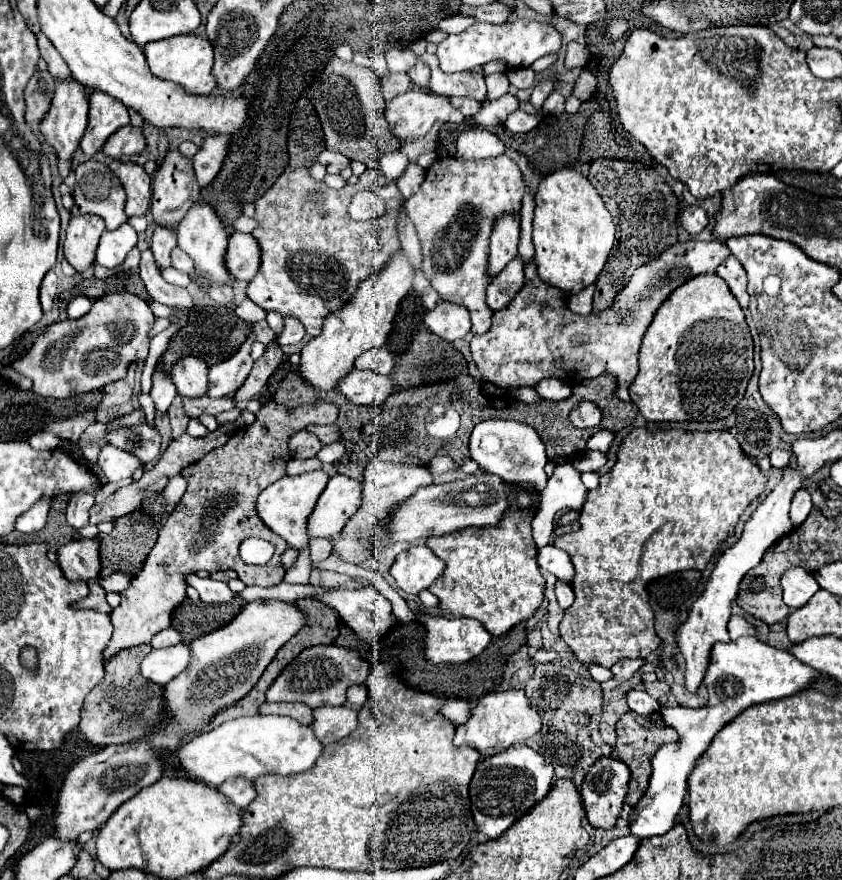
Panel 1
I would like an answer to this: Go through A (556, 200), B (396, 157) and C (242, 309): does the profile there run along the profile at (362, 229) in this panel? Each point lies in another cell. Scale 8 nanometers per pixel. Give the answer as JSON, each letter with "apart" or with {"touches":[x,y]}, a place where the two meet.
{"A":"apart","B":{"touches":[383,176]},"C":{"touches":[256,303]}}

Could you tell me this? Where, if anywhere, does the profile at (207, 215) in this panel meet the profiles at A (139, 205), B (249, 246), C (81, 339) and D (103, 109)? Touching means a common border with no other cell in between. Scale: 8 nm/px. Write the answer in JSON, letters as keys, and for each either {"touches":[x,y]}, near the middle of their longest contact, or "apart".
{"A":"apart","B":{"touches":[223,260]},"C":"apart","D":"apart"}

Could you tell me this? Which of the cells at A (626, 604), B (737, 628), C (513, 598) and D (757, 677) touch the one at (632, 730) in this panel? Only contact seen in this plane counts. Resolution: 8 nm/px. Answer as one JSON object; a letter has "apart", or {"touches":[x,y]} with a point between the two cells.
{"A":"apart","B":"apart","C":"apart","D":{"touches":[657,750]}}

